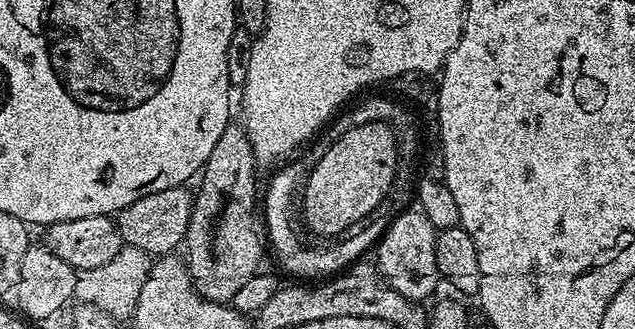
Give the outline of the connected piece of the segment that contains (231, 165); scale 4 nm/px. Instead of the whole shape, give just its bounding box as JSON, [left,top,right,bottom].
[184,124,268,304]

